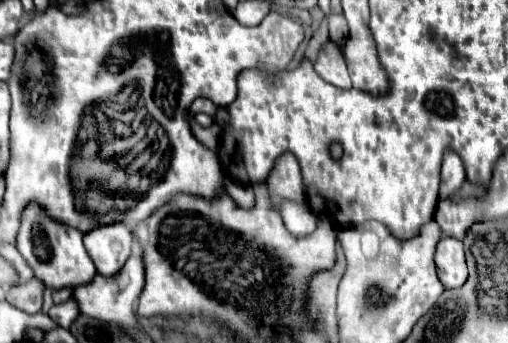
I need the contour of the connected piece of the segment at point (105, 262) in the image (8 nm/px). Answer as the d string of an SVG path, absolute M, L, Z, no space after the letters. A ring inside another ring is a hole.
M124 223L94 227L84 235L84 245L102 275L114 275L130 257L132 231Z

